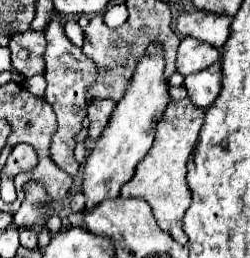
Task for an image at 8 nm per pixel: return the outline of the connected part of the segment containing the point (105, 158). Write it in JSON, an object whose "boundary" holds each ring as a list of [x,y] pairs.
{"boundary":[[[149,45],[147,55],[139,61],[133,79],[127,87],[125,97],[117,103],[115,113],[99,137],[97,147],[91,151],[85,163],[83,175],[83,193],[87,197],[87,207],[101,203],[107,197],[117,197],[121,185],[129,181],[135,171],[135,165],[147,155],[147,149],[153,145],[153,135],[157,121],[167,107],[167,81],[163,77],[163,55],[159,45]]]}

